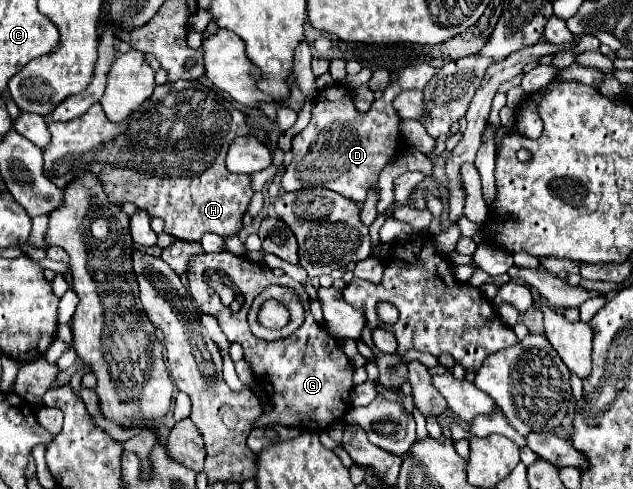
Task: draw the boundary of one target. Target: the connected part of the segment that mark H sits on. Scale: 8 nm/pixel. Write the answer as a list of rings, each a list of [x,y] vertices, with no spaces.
[[[198,79],[158,85],[152,97],[126,121],[108,121],[100,103],[94,103],[78,119],[66,123],[48,121],[48,129],[52,139],[48,147],[44,147],[44,175],[48,175],[56,187],[64,189],[78,175],[92,171],[102,179],[104,191],[112,203],[134,203],[152,217],[162,217],[166,221],[164,231],[182,241],[200,241],[208,231],[226,237],[242,229],[242,215],[252,199],[250,177],[226,169],[226,151],[236,137],[252,131],[246,117],[232,105],[232,101],[202,85]]]

